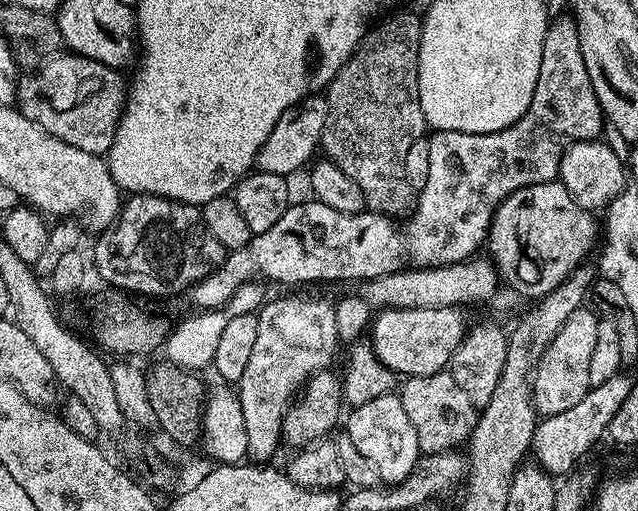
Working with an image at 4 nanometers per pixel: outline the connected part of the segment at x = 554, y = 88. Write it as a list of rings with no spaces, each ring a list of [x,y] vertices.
[[[574,24],[567,25],[559,33],[560,41],[552,40],[549,45],[549,56],[545,61],[545,69],[543,76],[540,78],[539,90],[536,93],[535,101],[527,116],[515,126],[508,129],[503,129],[500,133],[458,133],[457,131],[445,131],[444,129],[432,132],[429,140],[431,147],[430,155],[430,170],[428,183],[417,197],[417,206],[410,214],[409,220],[413,224],[407,223],[395,229],[395,224],[389,219],[380,219],[371,213],[346,213],[345,211],[337,211],[333,207],[329,207],[325,203],[314,199],[308,199],[304,205],[298,203],[292,204],[286,211],[285,215],[277,221],[276,226],[269,227],[269,231],[257,233],[252,236],[251,242],[240,249],[232,249],[226,254],[223,266],[211,273],[203,281],[198,281],[197,284],[189,291],[189,298],[196,305],[195,309],[199,311],[219,311],[224,308],[223,304],[242,287],[246,281],[251,281],[254,277],[264,277],[267,281],[276,281],[279,285],[311,285],[314,281],[359,281],[358,283],[366,283],[368,281],[376,281],[378,277],[384,277],[390,273],[397,273],[406,270],[408,267],[417,269],[438,269],[443,265],[456,265],[462,261],[470,261],[476,256],[475,253],[479,248],[484,248],[485,242],[488,240],[489,234],[493,229],[493,222],[497,217],[497,210],[502,206],[504,200],[513,193],[519,192],[520,189],[532,183],[544,183],[554,181],[559,177],[559,164],[562,161],[563,153],[566,152],[572,144],[577,141],[593,141],[600,136],[603,129],[603,121],[605,125],[605,114],[603,106],[599,104],[595,87],[589,79],[589,71],[585,67],[585,59],[583,58],[583,50],[577,36],[577,29]]]

